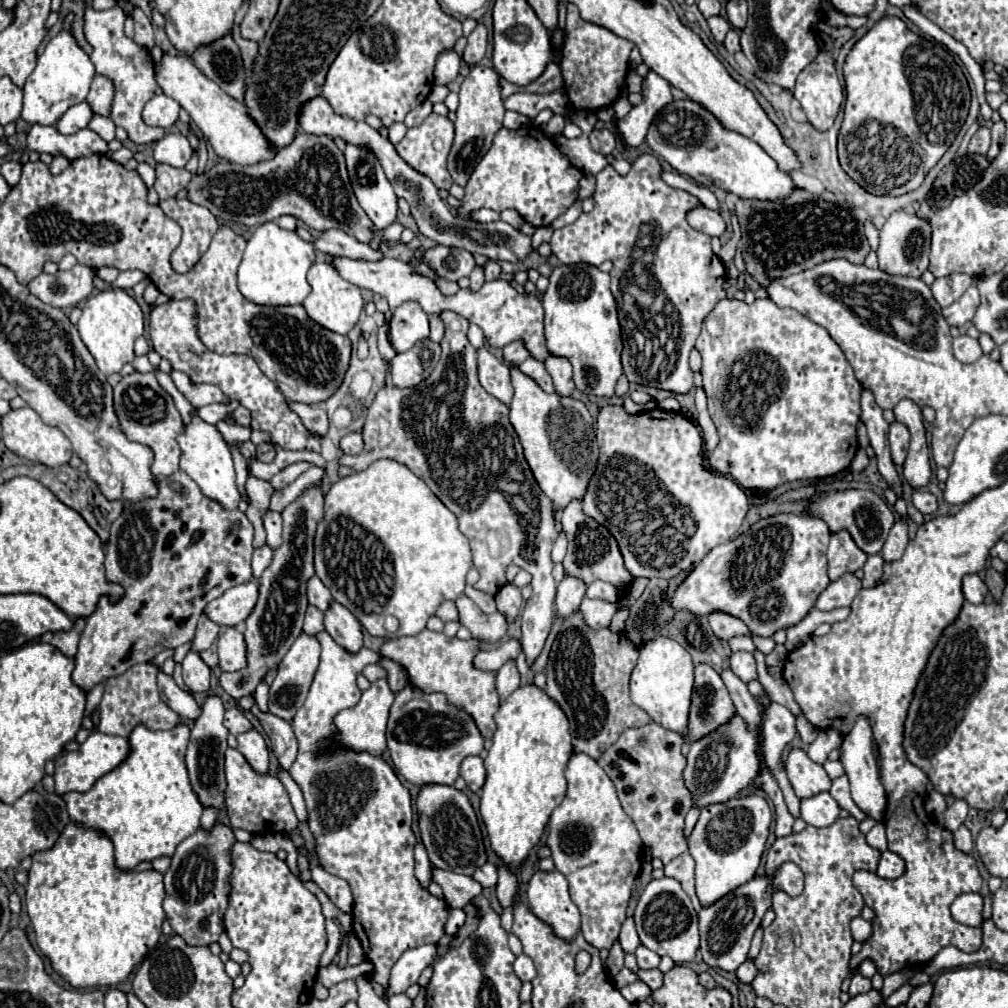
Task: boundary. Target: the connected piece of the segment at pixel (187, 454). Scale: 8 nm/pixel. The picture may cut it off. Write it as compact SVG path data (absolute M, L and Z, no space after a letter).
M192 409L192 421L184 425L182 433L178 435L178 445L182 449L182 457L180 457L180 469L186 471L202 489L202 493L218 503L222 503L226 509L236 509L238 507L238 489L234 483L234 463L232 463L232 455L228 449L228 443L224 441L222 433L206 423L204 419L198 417L198 409Z

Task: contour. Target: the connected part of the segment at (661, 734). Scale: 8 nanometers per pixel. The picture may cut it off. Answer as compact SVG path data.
M650 721L644 727L624 731L618 737L618 741L614 745L610 745L598 757L600 767L606 771L606 775L612 779L612 783L618 791L618 799L624 807L624 813L638 827L638 833L640 833L644 845L652 851L652 857L662 859L664 865L670 863L674 857L678 857L680 853L684 853L688 849L688 841L684 837L684 817L686 817L688 809L692 807L692 793L684 787L682 773L684 773L684 767L686 767L686 757L680 751L682 743L684 743L684 739L678 733L664 729L656 721Z

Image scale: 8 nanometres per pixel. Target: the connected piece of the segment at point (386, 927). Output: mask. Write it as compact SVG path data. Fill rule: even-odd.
M326 631L318 633L316 639L318 639L320 645L322 645L320 667L318 667L316 677L314 677L314 681L312 681L312 687L310 687L310 691L308 691L308 699L304 701L304 705L298 709L298 713L296 713L294 719L292 719L292 727L294 727L296 739L298 739L298 743L300 743L300 751L298 751L298 757L296 757L294 765L290 767L290 775L292 775L292 779L298 783L298 787L300 787L302 793L304 793L304 801L306 801L306 809L308 809L308 825L310 825L310 831L312 831L312 835L314 835L314 839L316 839L316 857L318 857L320 867L322 867L324 871L336 875L336 877L346 879L348 885L350 885L350 889L352 889L352 895L354 895L352 929L354 929L354 935L356 935L356 937L360 939L360 943L362 943L362 949L364 949L366 959L374 965L374 971L370 973L370 979L372 979L374 983L382 985L382 989L384 989L384 987L388 987L388 975L390 975L394 963L400 959L400 955L402 955L404 951L414 949L414 947L420 947L420 945L426 945L426 943L438 943L438 941L444 937L444 923L448 921L448 911L450 911L450 907L448 907L448 903L444 903L444 899L434 897L426 887L420 887L420 881L418 881L416 875L414 875L414 843L416 843L416 835L414 835L414 831L412 831L412 797L410 797L410 791L402 785L402 781L400 781L400 777L396 775L396 771L394 771L380 755L368 755L368 751L352 751L350 747L338 745L336 739L334 739L334 735L336 735L334 717L336 717L340 711L344 711L344 709L348 709L348 707L354 707L354 705L360 701L360 695L362 695L362 693L360 693L358 685L356 685L356 675L358 675L366 665L370 665L370 663L380 663L382 655L376 653L376 651L370 651L370 649L366 649L366 647L362 647L356 655L350 655L346 649L342 649L340 645L336 645L336 643L332 641L332 637L330 637Z

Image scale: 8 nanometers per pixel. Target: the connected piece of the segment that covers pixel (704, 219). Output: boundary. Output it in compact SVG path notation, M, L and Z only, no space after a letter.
M702 205L688 213L688 223L694 229L698 229L710 237L720 237L726 231L726 223L724 223L722 215L718 211L710 211Z

